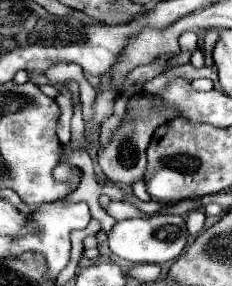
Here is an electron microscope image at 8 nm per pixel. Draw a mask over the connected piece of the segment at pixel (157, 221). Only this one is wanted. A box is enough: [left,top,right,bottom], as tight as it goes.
[108,214,186,264]

